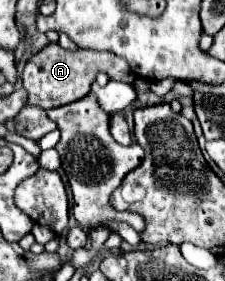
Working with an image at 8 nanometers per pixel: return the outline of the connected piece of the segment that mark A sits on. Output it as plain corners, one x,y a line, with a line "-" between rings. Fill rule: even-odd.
49,43
41,51
29,57
21,73
21,83
23,83
23,89
27,91
27,105
53,109
53,107
79,101
91,91
91,85
97,73
101,71
107,73
109,79
115,79
115,81
123,81
123,83
135,81
135,75
129,69
129,63
111,51
91,51
91,49
81,49
81,47
71,51
71,49
63,49
57,43

